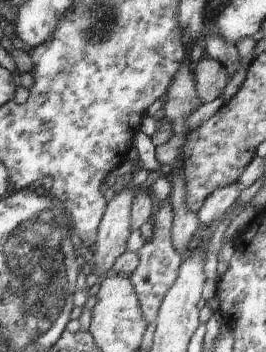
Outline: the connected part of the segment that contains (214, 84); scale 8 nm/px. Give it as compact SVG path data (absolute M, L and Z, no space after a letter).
M206 55L197 63L193 72L196 96L200 98L202 105L208 104L223 94L228 81L227 73L220 62Z

